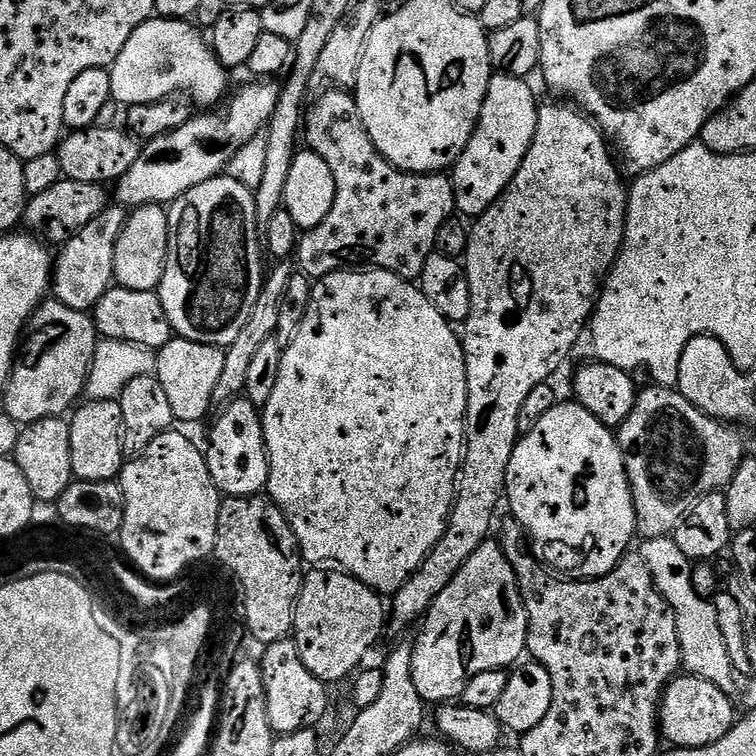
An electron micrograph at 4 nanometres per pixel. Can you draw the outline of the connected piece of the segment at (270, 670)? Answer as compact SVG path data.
M285 638L267 645L258 663L266 686L266 710L273 733L284 735L300 729L317 727L328 710L328 692L324 681L314 678L302 658L298 658L295 639Z

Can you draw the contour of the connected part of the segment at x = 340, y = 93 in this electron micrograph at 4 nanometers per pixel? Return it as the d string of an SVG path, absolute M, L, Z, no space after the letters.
M348 90L328 91L332 92L324 92L316 101L311 101L302 120L302 136L308 139L307 147L311 152L323 158L326 166L330 166L334 173L334 206L330 206L330 214L326 214L321 224L307 229L301 235L294 253L295 263L298 268L300 263L299 271L313 281L349 266L381 268L401 276L403 280L419 281L422 266L426 266L426 258L436 250L436 239L442 222L453 219L456 212L451 179L444 174L402 172L394 167L374 146L358 114L355 95Z

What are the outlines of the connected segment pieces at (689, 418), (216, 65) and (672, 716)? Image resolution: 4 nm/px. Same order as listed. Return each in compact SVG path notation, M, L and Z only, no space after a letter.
M641 387L637 391L634 408L618 429L620 449L634 498L636 530L644 540L675 533L694 502L711 492L727 489L738 466L746 458L744 440L735 432L735 427L698 410L676 388L651 387Z
M153 18L130 34L130 42L122 46L122 54L118 54L110 69L112 99L117 104L152 104L155 100L186 94L193 105L208 110L225 99L226 69L212 53L209 41L205 37L203 40L199 30L190 25L188 20Z
M680 674L664 687L664 697L660 699L660 734L669 745L677 748L697 748L710 746L725 736L738 719L738 712L732 709L733 697L726 695L714 682L691 674Z

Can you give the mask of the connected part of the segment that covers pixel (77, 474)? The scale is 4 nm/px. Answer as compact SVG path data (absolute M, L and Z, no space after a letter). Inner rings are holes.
M119 399L88 400L81 403L70 416L70 466L73 477L86 482L116 480L126 463L122 450L123 429Z

